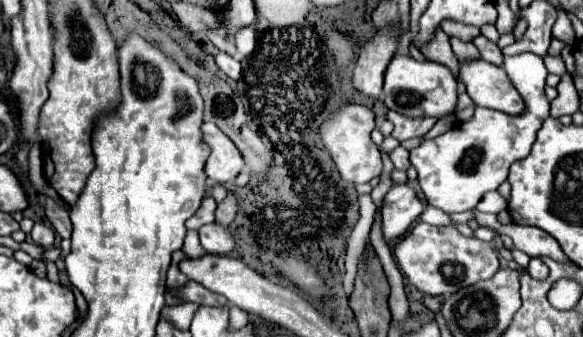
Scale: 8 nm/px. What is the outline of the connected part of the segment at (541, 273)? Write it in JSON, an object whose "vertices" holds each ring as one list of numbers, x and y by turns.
{"vertices":[[531,258,529,266,527,266,527,272,529,272,533,278,539,278,539,280,547,278,547,270,549,270,549,268,543,264,541,258]]}

